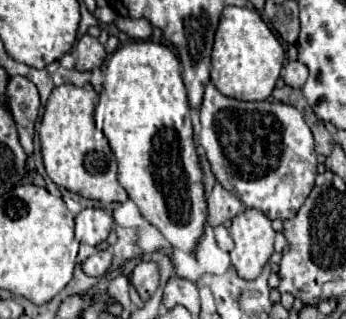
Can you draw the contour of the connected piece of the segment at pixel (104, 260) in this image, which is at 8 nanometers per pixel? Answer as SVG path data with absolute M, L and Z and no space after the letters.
M104 249L104 251L98 251L94 253L92 257L88 257L84 263L82 263L82 269L86 275L90 277L102 277L108 267L112 263L112 255L110 255L110 249Z

